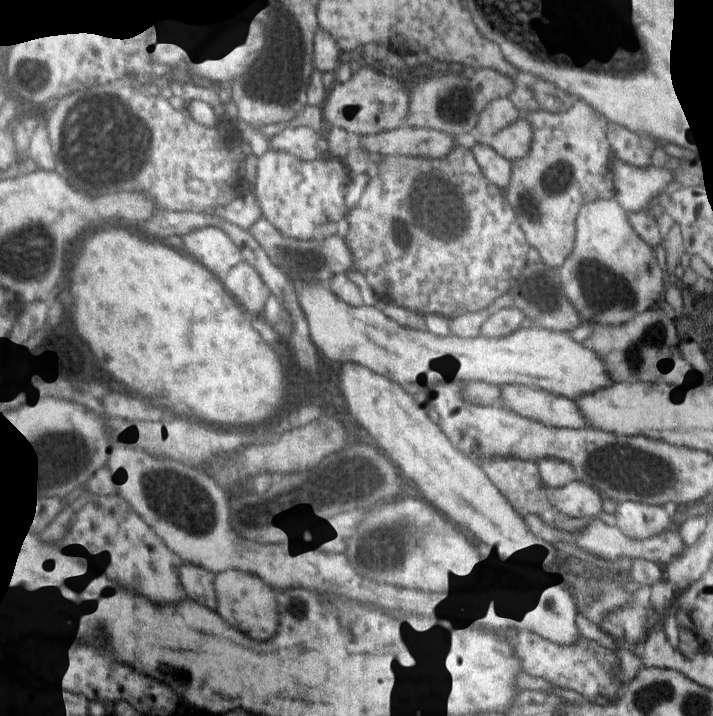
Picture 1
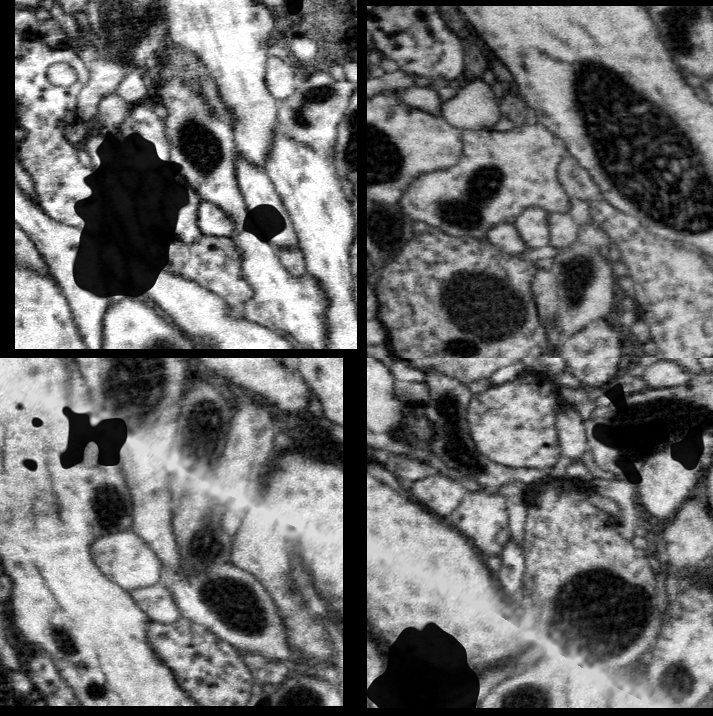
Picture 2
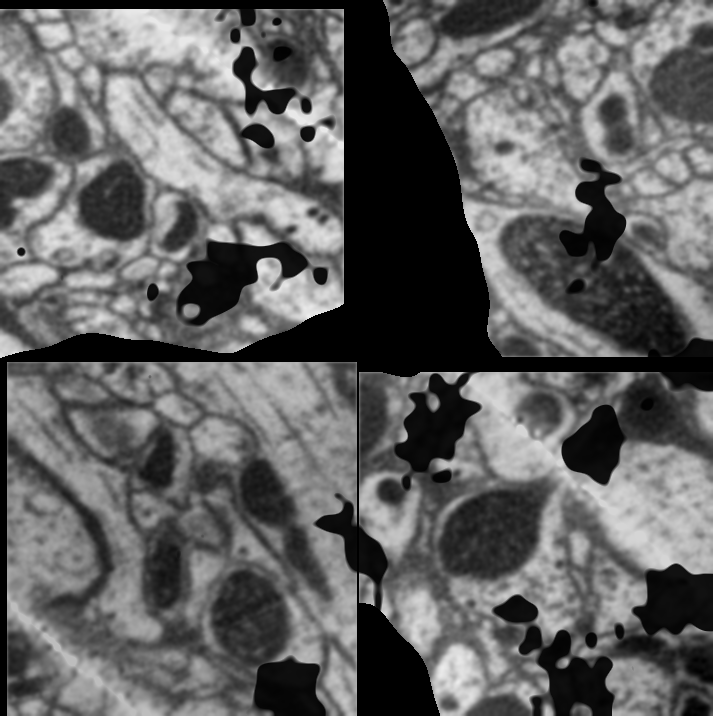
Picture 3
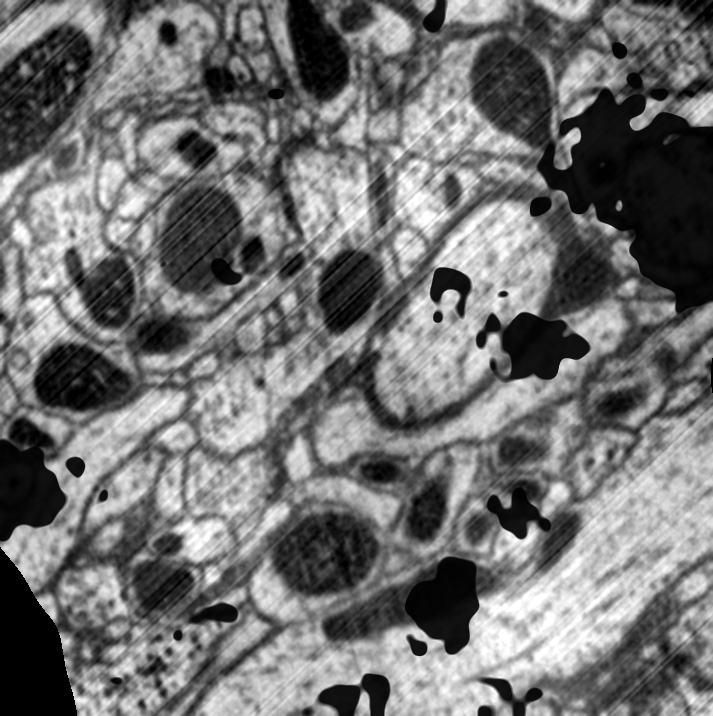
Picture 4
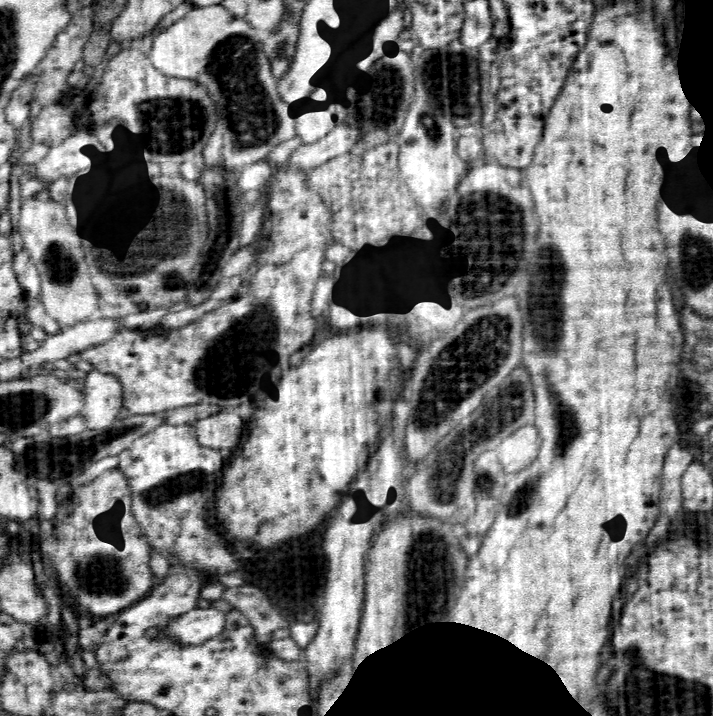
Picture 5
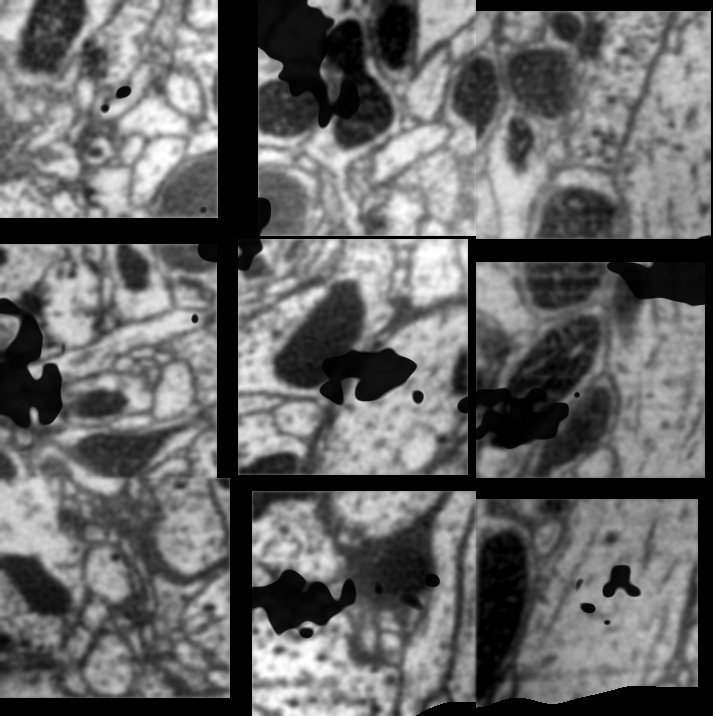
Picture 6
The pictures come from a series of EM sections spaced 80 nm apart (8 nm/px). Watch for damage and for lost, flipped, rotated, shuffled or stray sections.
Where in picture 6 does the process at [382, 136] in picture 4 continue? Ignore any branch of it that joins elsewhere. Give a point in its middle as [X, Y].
[174, 392]

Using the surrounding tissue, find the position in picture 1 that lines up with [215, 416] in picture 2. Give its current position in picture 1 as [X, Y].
[354, 467]

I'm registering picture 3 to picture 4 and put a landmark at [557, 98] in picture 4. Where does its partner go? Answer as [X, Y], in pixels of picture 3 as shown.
[497, 484]

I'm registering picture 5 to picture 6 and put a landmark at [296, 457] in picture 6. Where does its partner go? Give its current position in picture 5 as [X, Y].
[215, 471]

